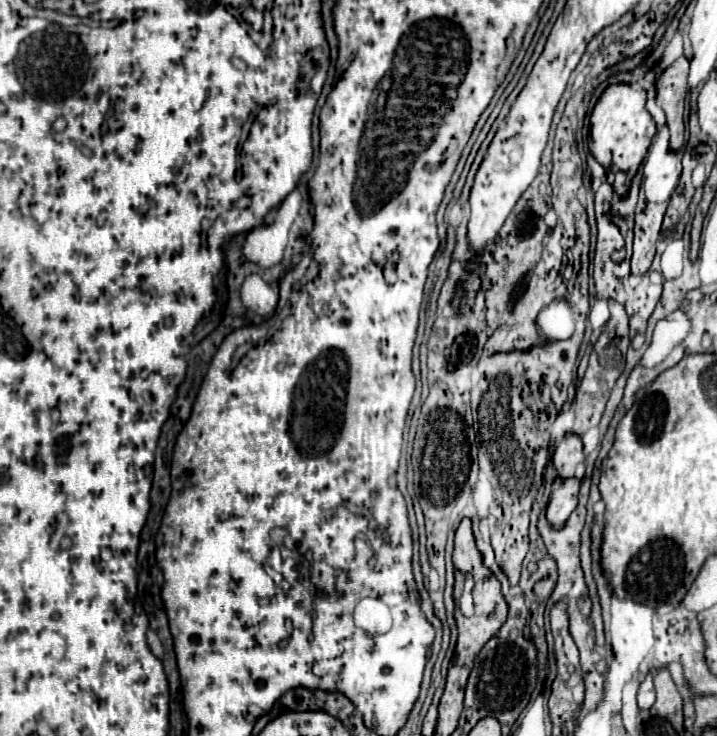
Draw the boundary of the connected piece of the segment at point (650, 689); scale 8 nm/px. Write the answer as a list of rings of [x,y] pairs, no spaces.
[[[648,675],[638,689],[638,707],[650,709],[654,705],[654,699],[656,699],[654,697],[654,683],[652,683],[652,675]]]

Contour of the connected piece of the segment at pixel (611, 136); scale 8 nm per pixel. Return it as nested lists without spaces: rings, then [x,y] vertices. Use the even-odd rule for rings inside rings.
[[[630,83],[608,85],[608,89],[596,101],[590,117],[590,143],[588,149],[594,159],[606,169],[614,171],[614,189],[618,195],[628,193],[628,185],[636,175],[652,137],[656,135],[656,123],[646,109],[646,91],[636,91]]]

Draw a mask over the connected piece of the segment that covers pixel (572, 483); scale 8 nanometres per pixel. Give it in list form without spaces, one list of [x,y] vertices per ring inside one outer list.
[[[570,477],[570,479],[560,479],[560,489],[552,491],[546,515],[548,521],[556,527],[564,525],[564,521],[570,517],[570,513],[578,505],[578,489],[580,489],[580,479]]]

